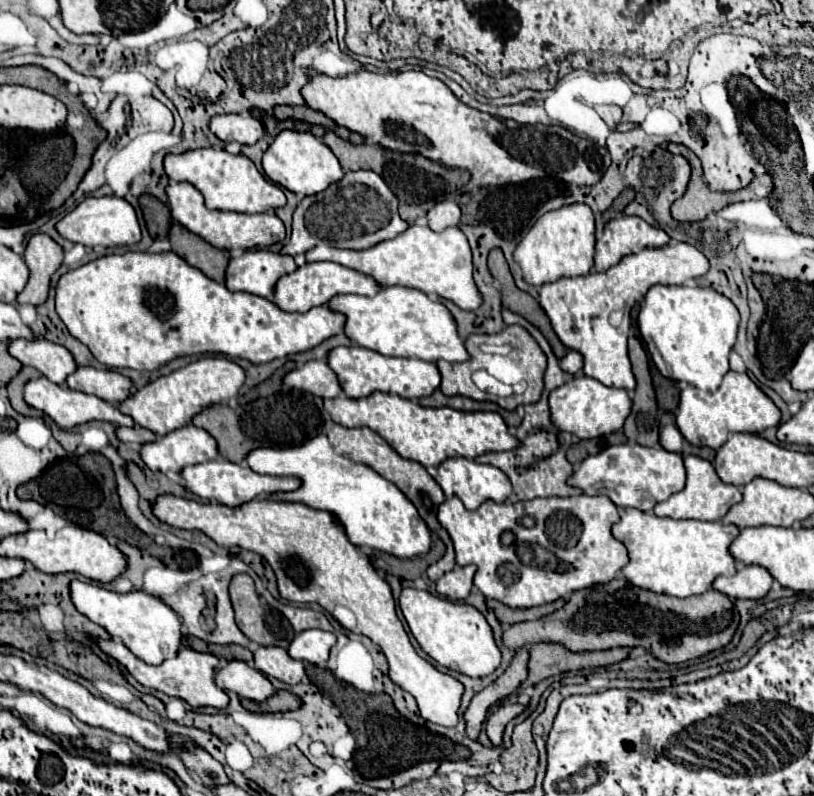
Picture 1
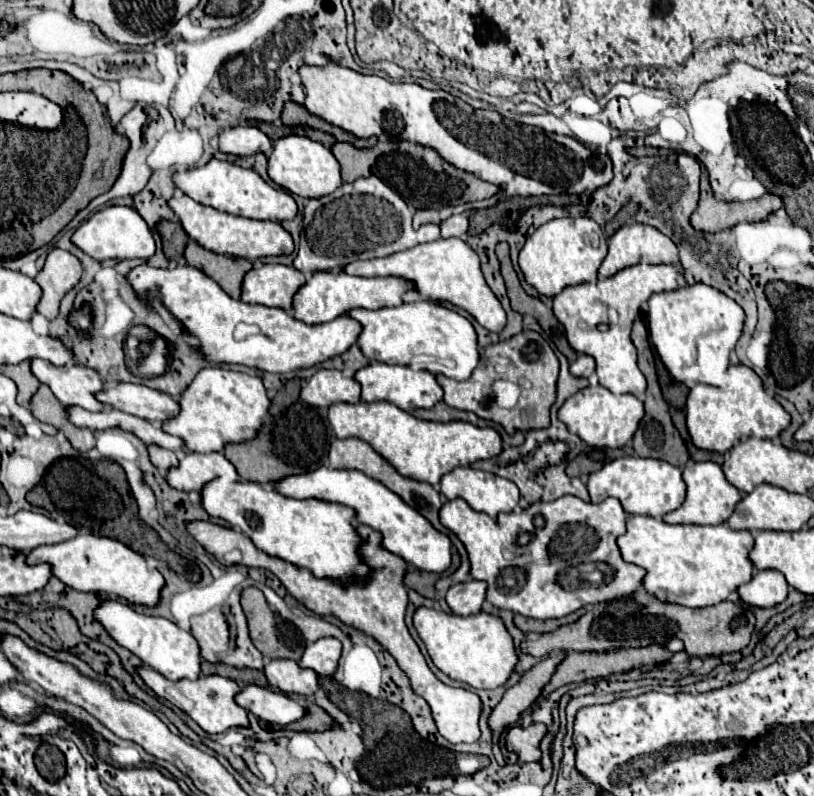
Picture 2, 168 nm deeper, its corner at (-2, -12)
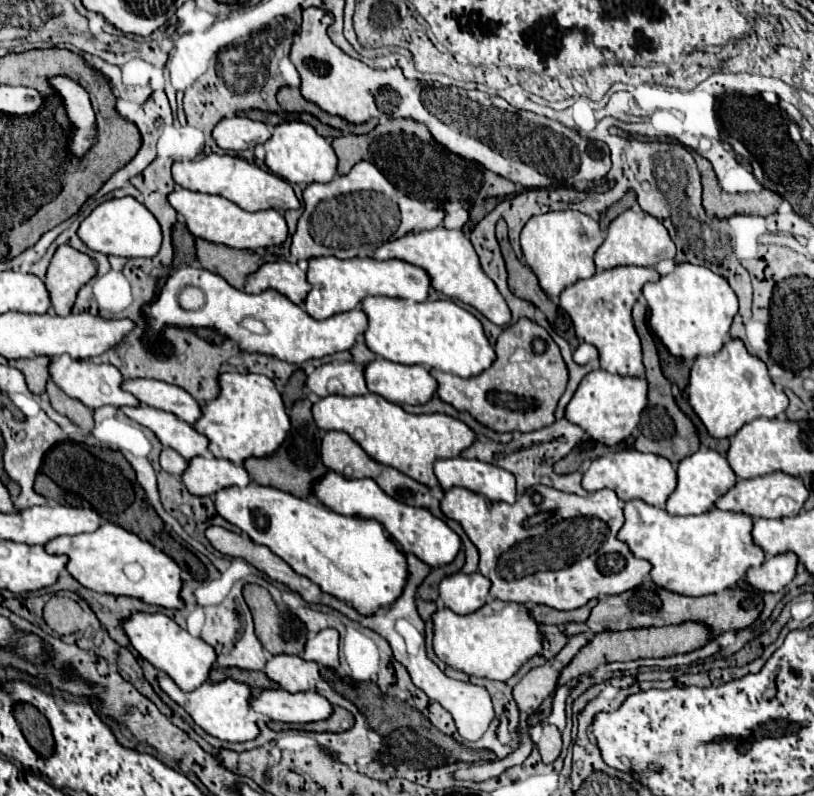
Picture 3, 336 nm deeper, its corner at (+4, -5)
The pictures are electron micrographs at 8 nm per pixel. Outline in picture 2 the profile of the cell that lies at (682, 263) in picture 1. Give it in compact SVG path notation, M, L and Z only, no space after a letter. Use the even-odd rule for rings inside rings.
M636 264L620 270L612 278L604 278L602 284L578 284L564 288L554 296L552 310L558 322L564 326L566 340L578 354L592 356L596 360L598 382L612 390L612 394L632 394L644 400L646 378L636 366L636 348L630 340L630 330L640 314L640 306L648 302L654 292L678 290L678 264Z

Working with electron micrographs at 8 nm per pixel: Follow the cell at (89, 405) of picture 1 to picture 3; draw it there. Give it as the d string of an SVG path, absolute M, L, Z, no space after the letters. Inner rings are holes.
M148 405L122 407L120 411L132 421L152 429L166 447L176 449L186 459L194 459L198 455L208 453L210 441L206 439L206 435L198 433L190 423L178 419L174 413L166 413L166 411L148 407Z

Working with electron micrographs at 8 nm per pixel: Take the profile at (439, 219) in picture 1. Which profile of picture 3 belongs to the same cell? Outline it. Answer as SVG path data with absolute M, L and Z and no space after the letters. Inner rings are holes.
M462 206L451 207L446 211L446 217L444 217L444 227L446 229L462 229L464 223L468 221L468 211Z

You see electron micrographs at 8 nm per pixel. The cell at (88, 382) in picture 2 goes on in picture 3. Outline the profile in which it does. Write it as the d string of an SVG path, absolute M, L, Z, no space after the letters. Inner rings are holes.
M60 355L60 357L52 357L50 375L52 375L52 381L60 389L64 389L70 397L80 399L90 409L98 409L102 405L112 405L112 407L138 407L140 405L140 401L132 393L122 389L124 377L114 365L92 363L92 361L82 361L82 359L70 359L68 355Z

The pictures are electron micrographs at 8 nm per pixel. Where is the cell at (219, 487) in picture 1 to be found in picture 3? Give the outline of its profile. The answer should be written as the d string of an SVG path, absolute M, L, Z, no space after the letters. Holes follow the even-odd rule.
M250 483L250 487L228 487L214 495L216 511L238 529L246 531L246 535L258 543L266 545L270 551L274 551L278 557L282 557L298 575L308 577L312 583L316 583L324 593L346 601L352 605L360 615L376 615L382 607L394 605L398 595L402 595L404 585L408 581L408 567L406 567L406 555L398 549L398 545L386 535L384 527L378 521L360 519L360 517L348 517L330 511L328 507L294 497L290 493L284 493L274 487L262 487L256 483Z

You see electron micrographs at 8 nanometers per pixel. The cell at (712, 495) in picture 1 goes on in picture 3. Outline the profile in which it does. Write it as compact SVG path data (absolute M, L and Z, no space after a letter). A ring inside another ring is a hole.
M700 447L694 455L682 459L678 465L678 487L670 495L666 503L666 511L670 515L700 515L714 507L716 499L720 499L728 489L732 489L736 483L736 475L732 467L728 465L726 457L720 455L714 449Z

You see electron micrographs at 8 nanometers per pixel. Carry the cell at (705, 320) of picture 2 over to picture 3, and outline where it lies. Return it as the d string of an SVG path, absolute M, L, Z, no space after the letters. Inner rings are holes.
M678 263L668 275L656 283L644 285L644 297L650 307L650 327L674 357L694 359L698 355L716 353L730 331L730 323L738 311L738 299L728 281L708 267Z

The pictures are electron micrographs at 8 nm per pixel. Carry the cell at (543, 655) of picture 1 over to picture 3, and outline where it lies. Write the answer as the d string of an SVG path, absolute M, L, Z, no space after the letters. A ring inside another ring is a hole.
M680 623L668 627L646 627L646 629L630 629L630 631L604 631L592 637L592 641L580 649L580 653L572 659L572 663L562 671L560 685L570 683L572 679L592 673L596 667L612 661L634 661L640 657L670 657L678 653L688 653L698 647L704 647L710 641L710 627L706 623Z

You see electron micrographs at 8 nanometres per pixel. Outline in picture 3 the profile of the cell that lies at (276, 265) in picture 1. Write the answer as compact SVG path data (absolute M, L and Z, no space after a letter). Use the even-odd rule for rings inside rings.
M276 261L264 263L256 273L248 277L248 283L244 287L246 293L260 293L264 289L276 289L278 293L286 295L292 303L302 307L310 285L306 281L306 273L296 263Z

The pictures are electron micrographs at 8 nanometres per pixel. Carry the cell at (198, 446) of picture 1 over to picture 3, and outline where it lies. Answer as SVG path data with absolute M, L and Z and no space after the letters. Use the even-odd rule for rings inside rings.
M210 455L192 459L182 479L188 491L198 497L210 497L220 489L246 487L250 483L250 475L244 467Z

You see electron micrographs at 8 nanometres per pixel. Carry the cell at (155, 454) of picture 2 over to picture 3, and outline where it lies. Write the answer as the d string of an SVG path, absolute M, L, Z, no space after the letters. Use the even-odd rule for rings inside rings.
M166 447L160 455L160 465L164 471L168 471L172 475L182 475L182 471L186 471L186 467L188 467L188 459L178 455L174 449Z

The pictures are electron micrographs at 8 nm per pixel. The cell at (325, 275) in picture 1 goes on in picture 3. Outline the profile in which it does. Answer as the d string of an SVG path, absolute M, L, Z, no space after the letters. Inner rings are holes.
M314 257L308 265L308 283L312 285L312 289L304 301L304 309L314 319L328 319L336 313L356 309L368 295L426 301L432 287L430 277L426 275L426 271L422 271L422 267L416 267L402 259L378 261L374 257Z

